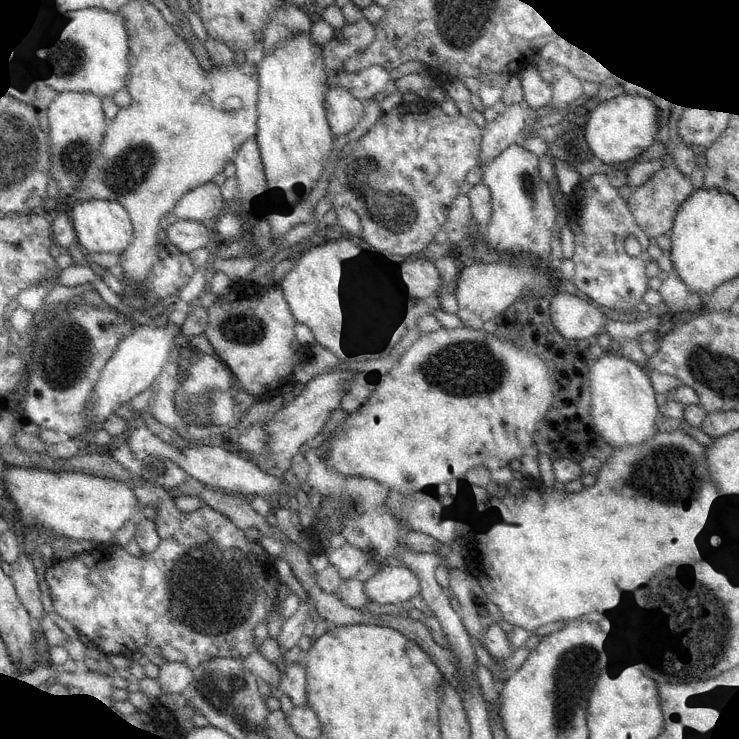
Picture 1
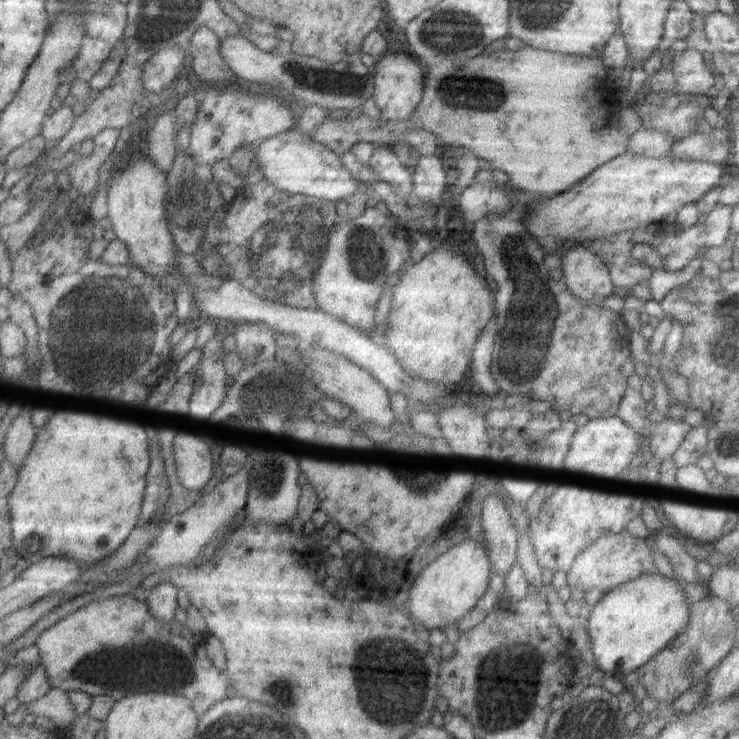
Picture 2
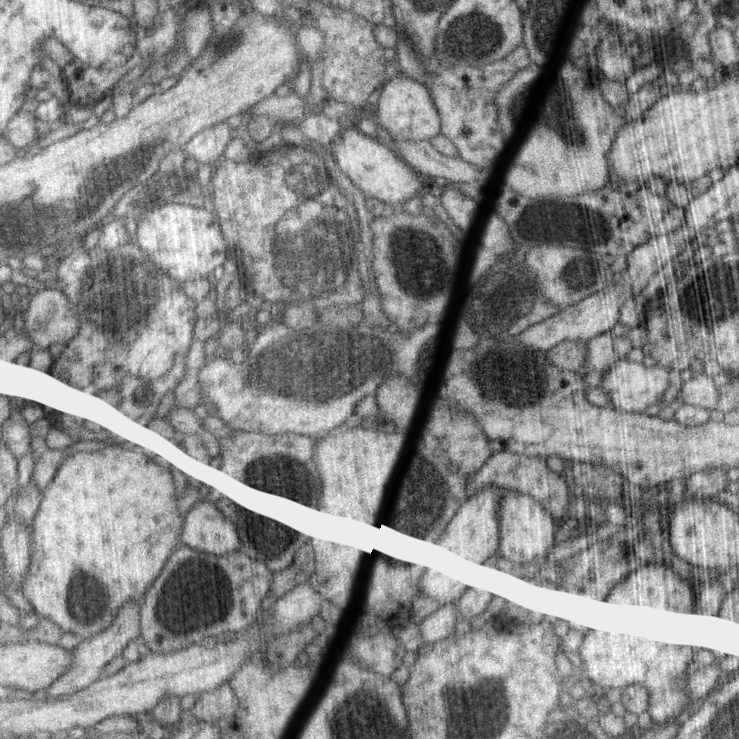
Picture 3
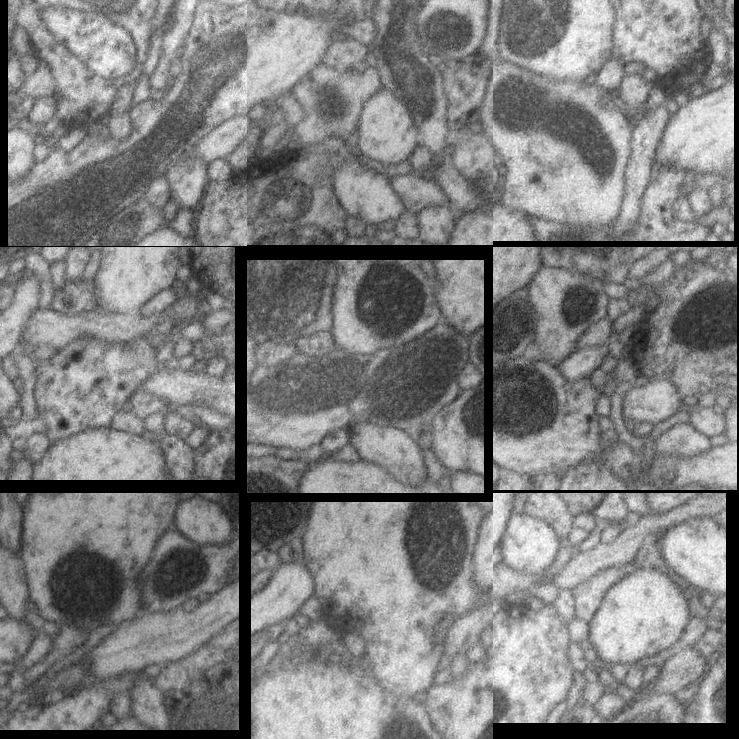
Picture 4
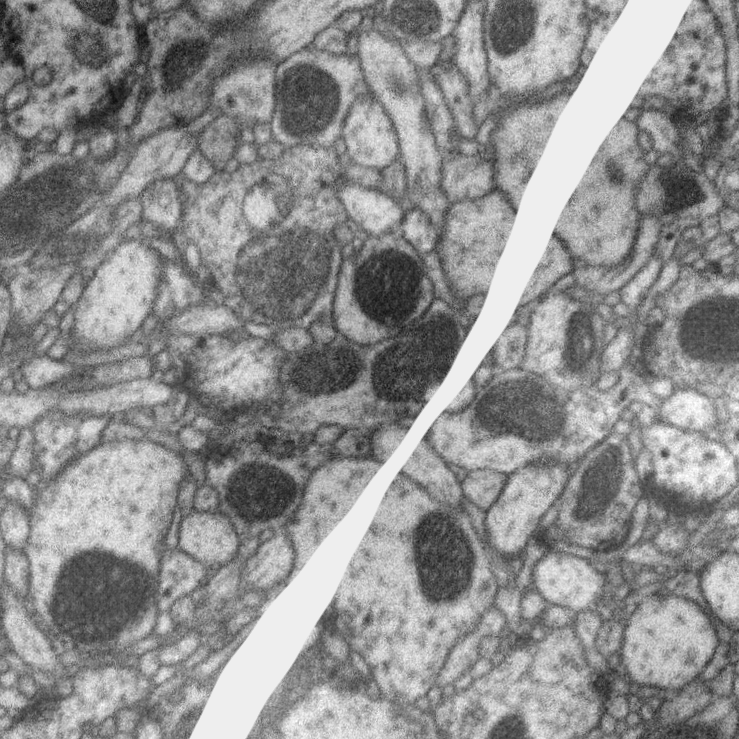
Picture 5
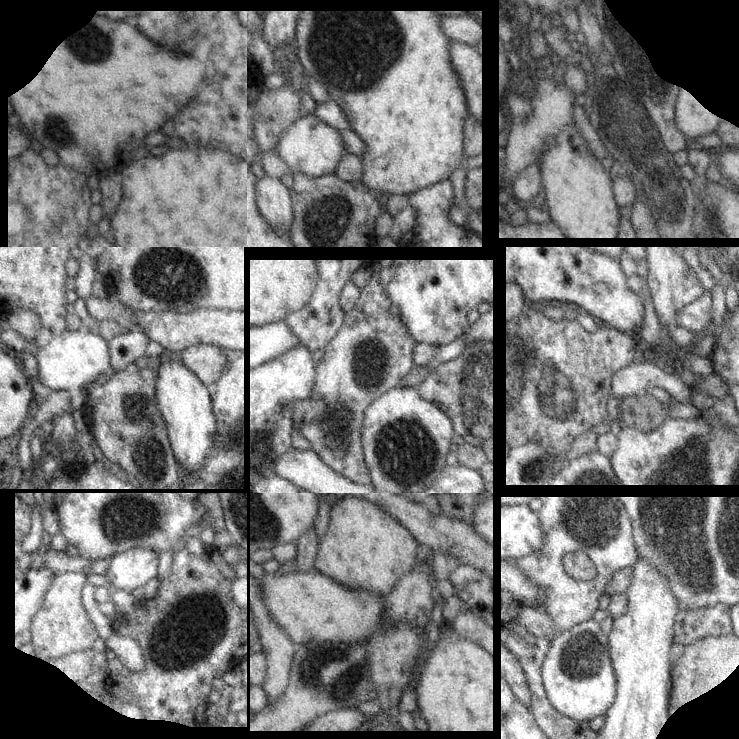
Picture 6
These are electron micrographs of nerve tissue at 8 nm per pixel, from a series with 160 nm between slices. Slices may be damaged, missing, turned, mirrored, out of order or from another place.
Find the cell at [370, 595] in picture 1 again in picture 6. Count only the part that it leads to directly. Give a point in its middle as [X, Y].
[311, 146]

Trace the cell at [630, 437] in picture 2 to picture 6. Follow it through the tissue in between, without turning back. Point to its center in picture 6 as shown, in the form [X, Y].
[130, 569]

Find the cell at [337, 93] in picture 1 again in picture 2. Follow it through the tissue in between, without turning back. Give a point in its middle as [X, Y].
[585, 274]

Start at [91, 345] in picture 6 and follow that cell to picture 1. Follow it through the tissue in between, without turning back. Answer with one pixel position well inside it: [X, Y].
[484, 291]

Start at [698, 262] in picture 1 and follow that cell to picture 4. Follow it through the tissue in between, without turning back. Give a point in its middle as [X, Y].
[644, 613]

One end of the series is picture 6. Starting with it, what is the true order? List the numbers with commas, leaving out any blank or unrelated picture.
6, 5, 4, 3, 2, 1

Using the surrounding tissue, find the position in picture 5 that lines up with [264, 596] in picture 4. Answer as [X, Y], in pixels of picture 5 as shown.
[241, 576]

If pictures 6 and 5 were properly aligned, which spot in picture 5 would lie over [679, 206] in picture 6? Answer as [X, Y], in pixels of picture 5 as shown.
[37, 250]

